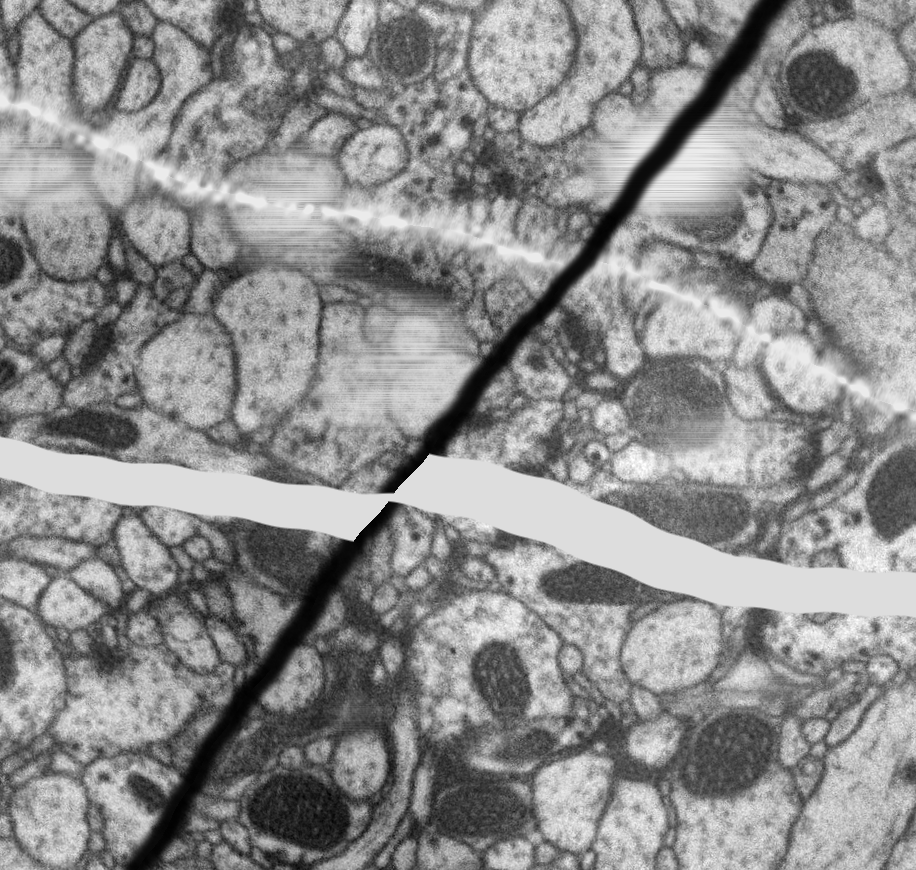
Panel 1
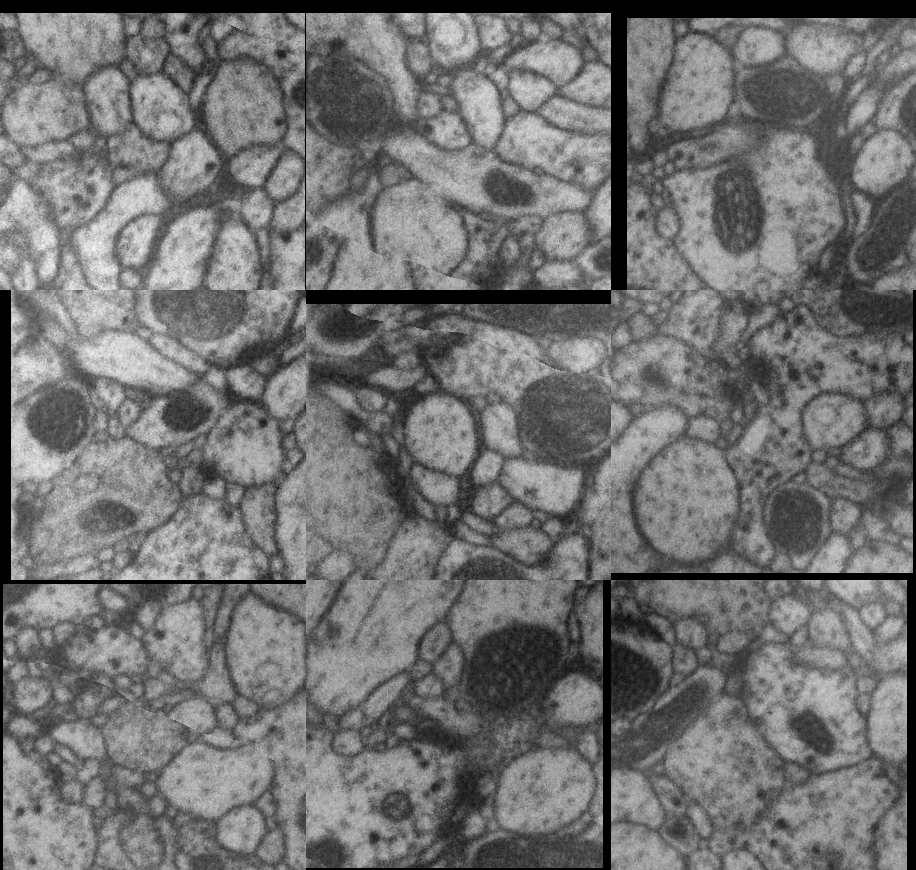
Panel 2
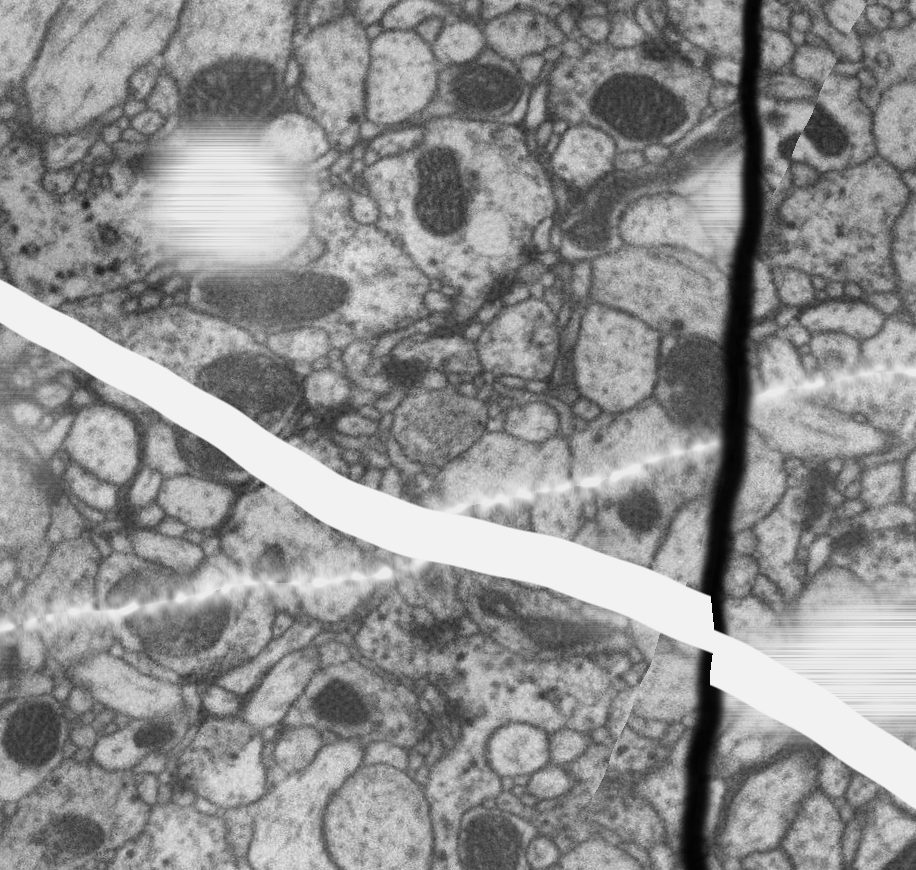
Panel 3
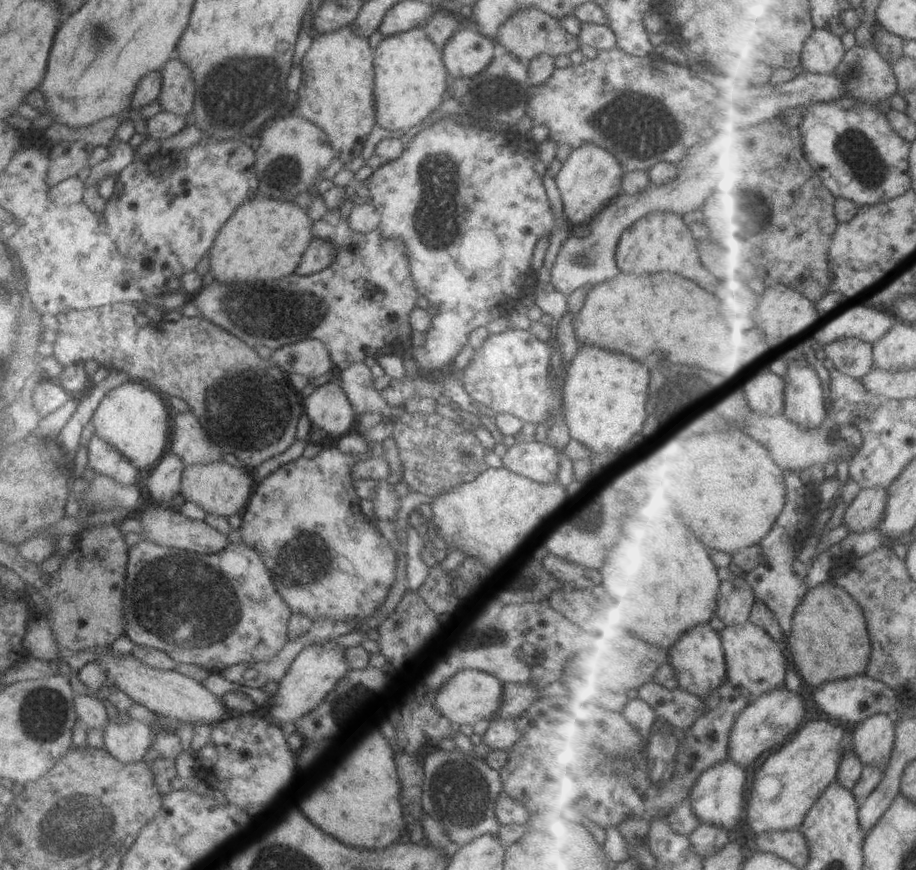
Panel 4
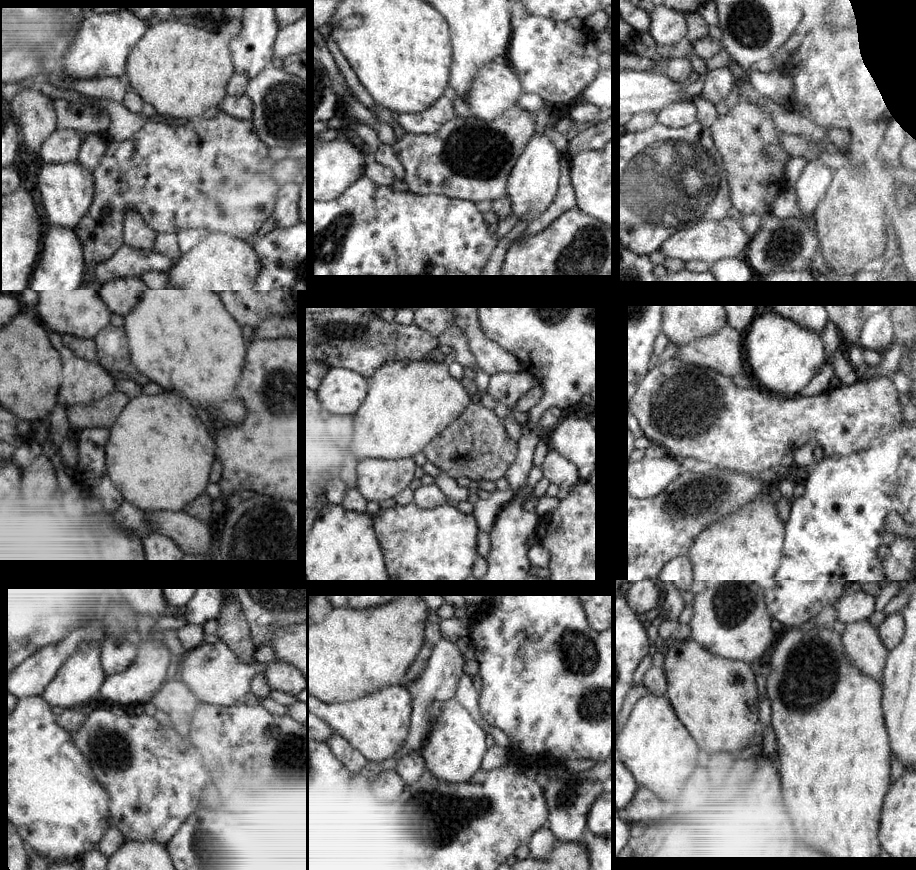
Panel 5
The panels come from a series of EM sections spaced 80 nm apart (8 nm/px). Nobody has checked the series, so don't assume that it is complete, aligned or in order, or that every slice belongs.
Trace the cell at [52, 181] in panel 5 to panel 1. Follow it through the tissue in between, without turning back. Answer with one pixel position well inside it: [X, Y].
[141, 81]

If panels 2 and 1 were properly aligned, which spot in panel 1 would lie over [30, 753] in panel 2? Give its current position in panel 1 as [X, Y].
[596, 358]

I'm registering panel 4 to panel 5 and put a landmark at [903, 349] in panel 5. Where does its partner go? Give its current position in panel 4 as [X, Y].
[26, 374]

